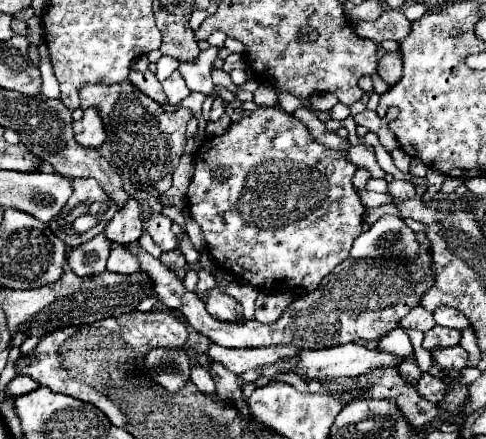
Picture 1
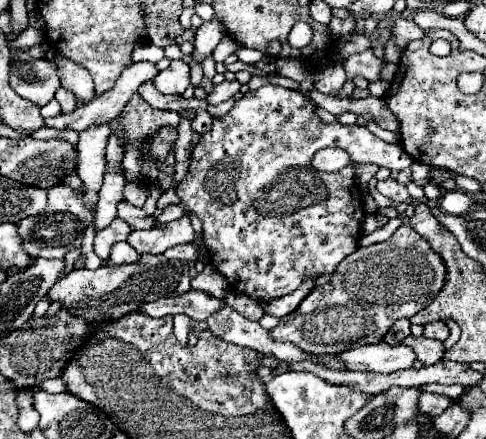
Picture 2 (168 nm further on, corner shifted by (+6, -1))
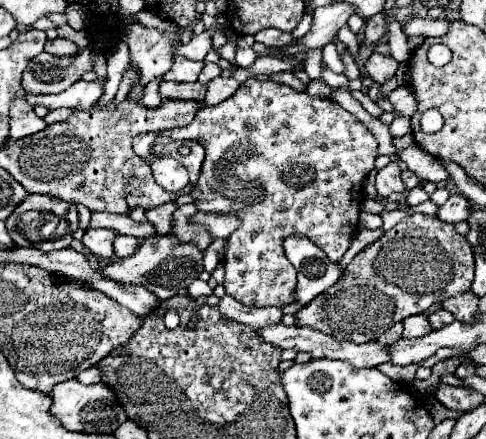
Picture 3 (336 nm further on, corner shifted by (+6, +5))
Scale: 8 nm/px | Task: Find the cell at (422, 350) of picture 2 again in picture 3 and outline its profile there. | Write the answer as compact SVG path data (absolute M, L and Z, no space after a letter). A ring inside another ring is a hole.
M412 315L402 321L404 323L404 333L402 337L424 337L426 333L432 331L426 315Z

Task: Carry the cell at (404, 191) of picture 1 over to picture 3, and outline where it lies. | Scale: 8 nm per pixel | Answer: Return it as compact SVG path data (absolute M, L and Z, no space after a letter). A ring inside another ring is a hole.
M390 163L386 165L384 169L378 171L376 175L376 189L378 189L378 195L382 197L388 197L390 193L398 193L398 191L404 191L404 183L400 179L400 173L402 169L398 167L398 163Z

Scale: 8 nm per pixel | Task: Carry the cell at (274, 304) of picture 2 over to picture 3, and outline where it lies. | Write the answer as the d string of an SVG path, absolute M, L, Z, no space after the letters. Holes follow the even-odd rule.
M290 235L282 243L286 257L298 271L298 289L296 303L308 305L316 295L332 287L340 275L342 267L328 261L328 257L304 235Z

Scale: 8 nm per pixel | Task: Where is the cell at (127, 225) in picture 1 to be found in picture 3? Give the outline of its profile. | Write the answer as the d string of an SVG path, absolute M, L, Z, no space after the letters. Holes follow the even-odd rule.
M88 229L82 237L82 243L100 259L110 259L114 257L114 249L112 249L114 237L116 233L110 229Z

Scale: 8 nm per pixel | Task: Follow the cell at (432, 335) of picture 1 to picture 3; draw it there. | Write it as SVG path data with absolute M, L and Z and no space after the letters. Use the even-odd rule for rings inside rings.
M440 309L440 311L434 311L434 313L428 313L428 321L430 321L430 325L434 329L440 329L440 327L452 323L454 315L450 311L446 311L446 309Z

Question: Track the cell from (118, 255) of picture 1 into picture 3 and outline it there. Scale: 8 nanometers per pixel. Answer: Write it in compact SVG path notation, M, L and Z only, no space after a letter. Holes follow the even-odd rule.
M118 235L114 241L114 253L116 257L128 257L138 249L138 239L136 237L128 237L128 235Z

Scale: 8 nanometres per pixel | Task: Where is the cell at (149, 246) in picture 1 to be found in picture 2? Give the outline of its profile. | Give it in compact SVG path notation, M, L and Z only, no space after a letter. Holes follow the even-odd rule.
M184 215L176 221L164 223L164 227L156 225L148 231L132 231L128 237L128 243L132 243L132 247L140 255L144 255L144 253L160 255L168 247L174 247L178 243L192 243L194 239L198 239L202 243L202 237L196 235L190 225L190 217Z

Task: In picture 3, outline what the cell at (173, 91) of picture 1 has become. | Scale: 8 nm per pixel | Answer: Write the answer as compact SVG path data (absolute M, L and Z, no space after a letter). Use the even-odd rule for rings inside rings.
M176 57L172 69L164 75L166 81L198 81L198 75L206 63L204 61L192 61L186 57Z

